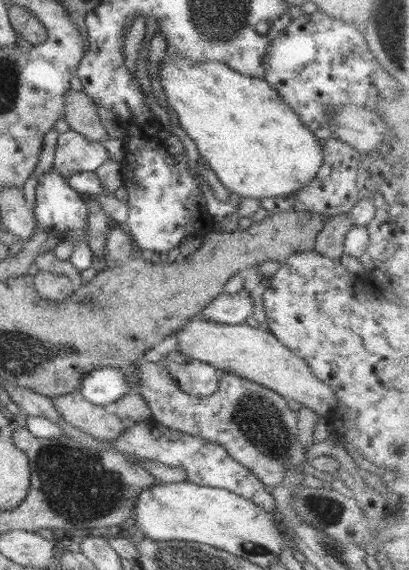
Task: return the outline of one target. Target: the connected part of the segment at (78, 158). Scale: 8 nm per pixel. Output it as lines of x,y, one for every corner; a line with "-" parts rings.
70,129
58,135
53,169
68,178
79,172
94,172
107,159
109,150
103,143
85,139

